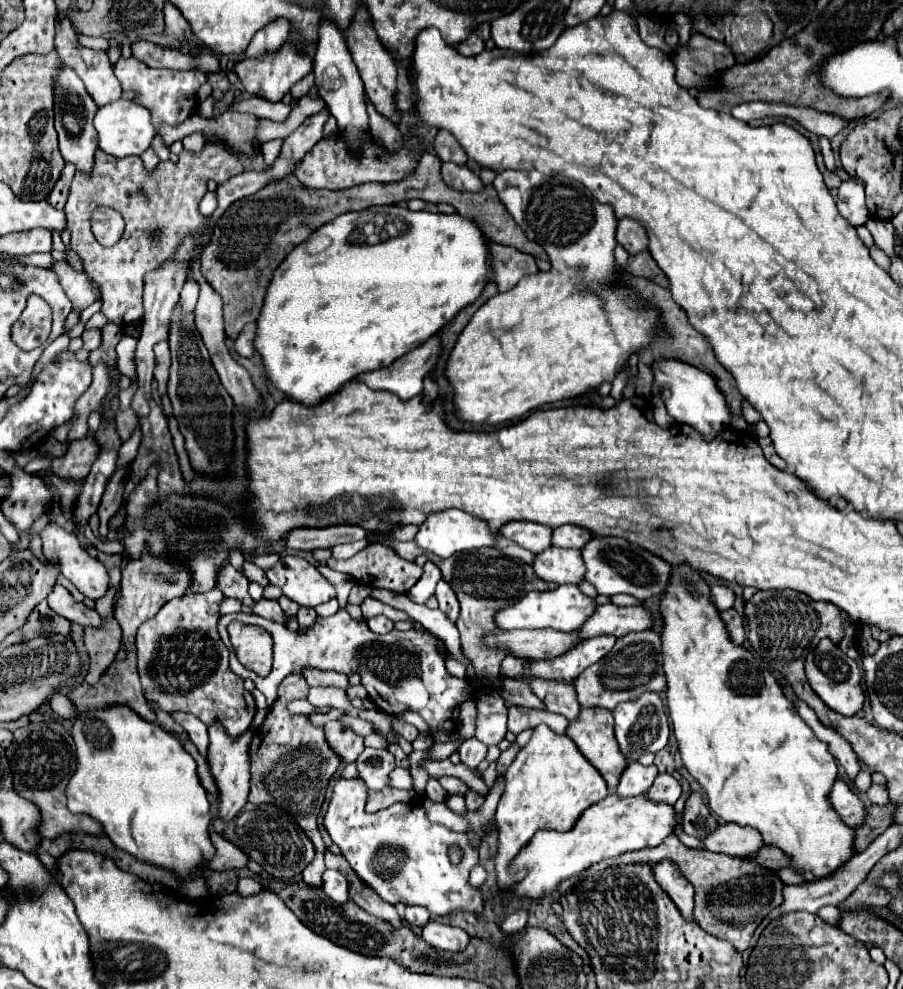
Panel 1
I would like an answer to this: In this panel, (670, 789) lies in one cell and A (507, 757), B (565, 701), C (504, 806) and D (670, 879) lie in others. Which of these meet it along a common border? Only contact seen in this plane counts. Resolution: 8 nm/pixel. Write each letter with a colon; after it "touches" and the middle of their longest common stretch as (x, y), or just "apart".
A: apart
B: apart
C: apart
D: apart

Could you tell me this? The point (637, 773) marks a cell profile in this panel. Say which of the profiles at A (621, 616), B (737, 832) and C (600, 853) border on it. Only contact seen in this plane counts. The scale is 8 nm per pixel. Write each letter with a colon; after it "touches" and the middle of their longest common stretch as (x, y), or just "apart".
A: apart
B: apart
C: touches (628, 796)

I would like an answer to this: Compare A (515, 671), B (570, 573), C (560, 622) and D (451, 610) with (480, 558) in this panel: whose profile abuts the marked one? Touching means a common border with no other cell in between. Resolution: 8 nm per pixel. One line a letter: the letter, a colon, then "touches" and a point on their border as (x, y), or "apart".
A: touches (500, 665)
B: touches (542, 578)
C: touches (519, 599)
D: touches (455, 596)

